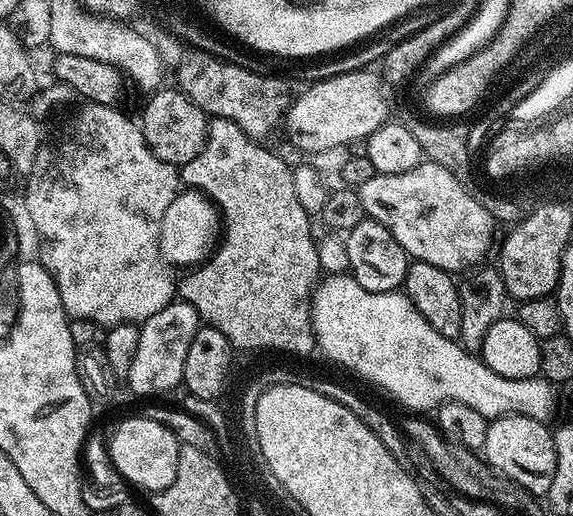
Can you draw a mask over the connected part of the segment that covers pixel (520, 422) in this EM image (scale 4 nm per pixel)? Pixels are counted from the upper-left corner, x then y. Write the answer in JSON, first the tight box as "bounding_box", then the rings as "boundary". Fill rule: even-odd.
{"bounding_box":[481,414,557,499],"boundary":[[[507,414],[488,424],[481,450],[481,457],[505,480],[519,484],[535,499],[546,498],[549,487],[553,487],[553,475],[557,471],[555,434],[548,422],[538,421],[525,414]]]}

